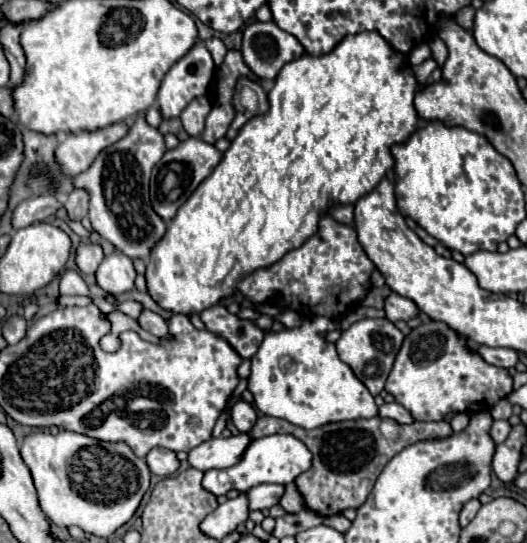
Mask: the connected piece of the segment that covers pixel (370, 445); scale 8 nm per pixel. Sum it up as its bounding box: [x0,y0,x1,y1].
[251,416,453,516]

